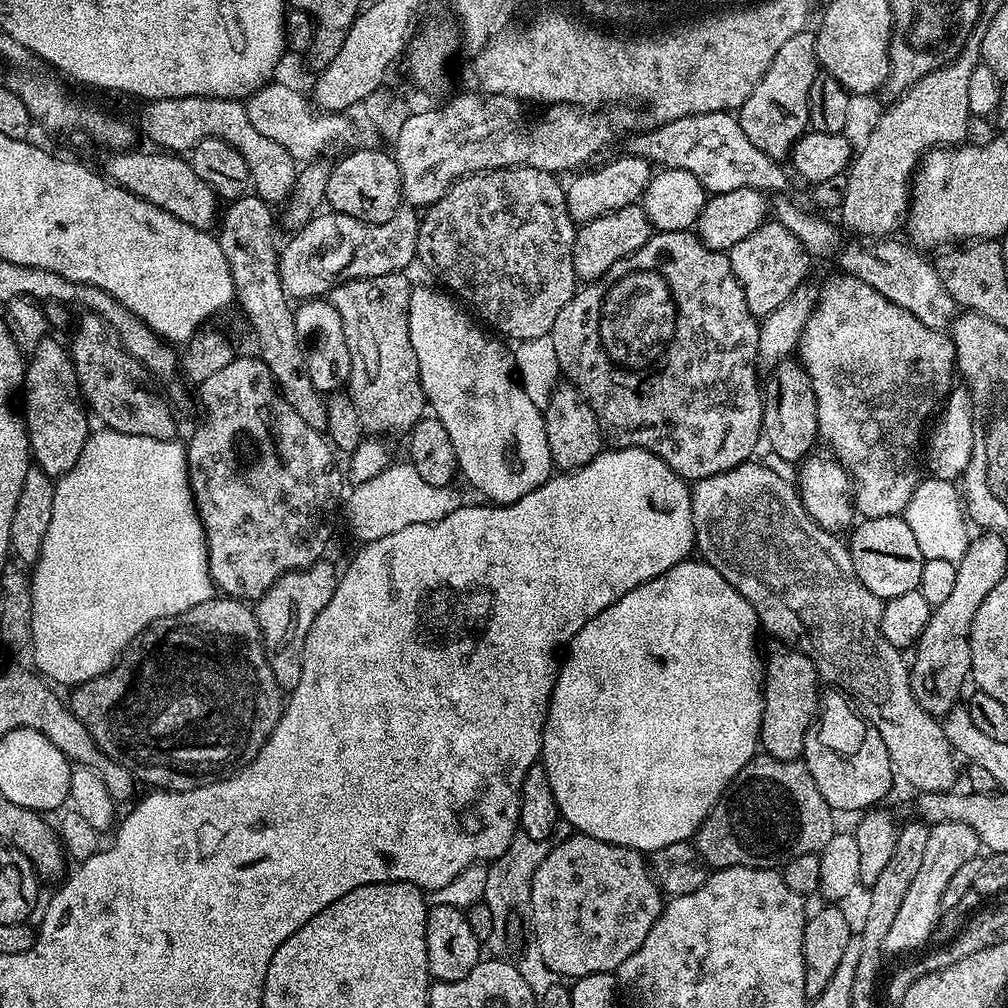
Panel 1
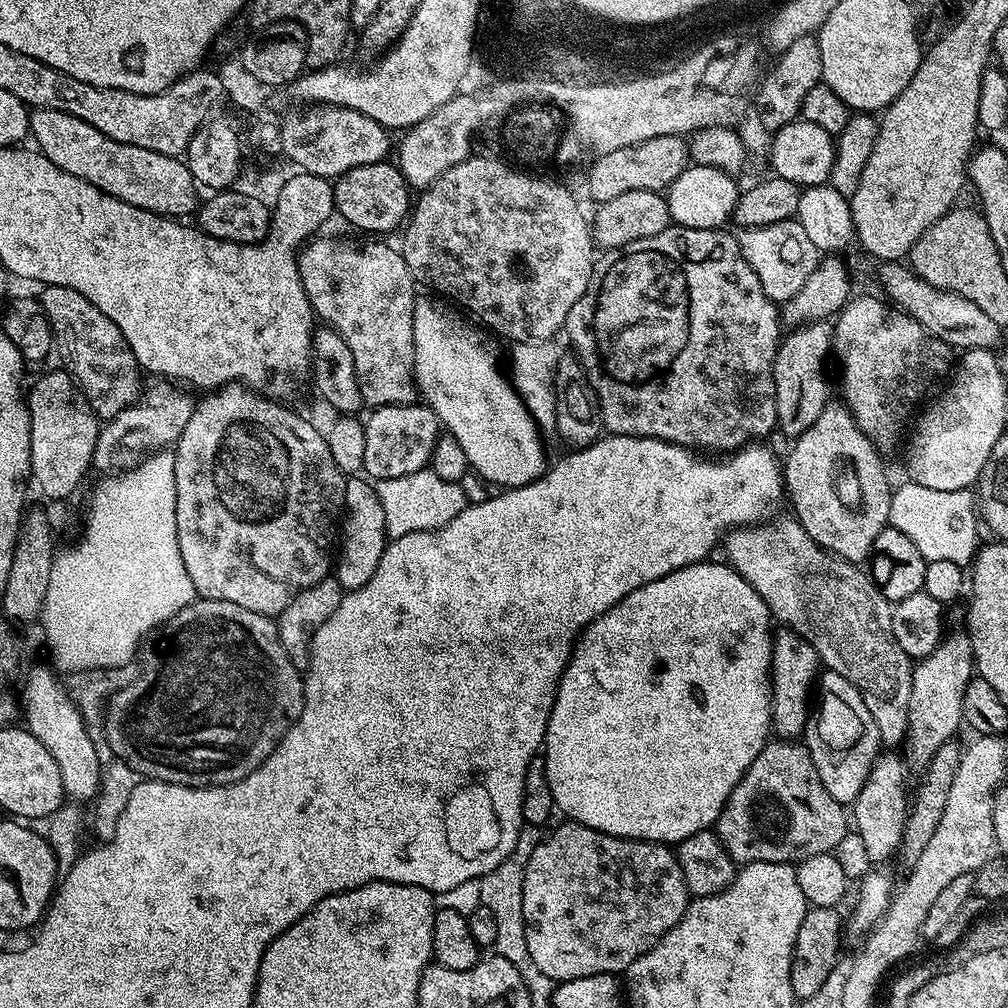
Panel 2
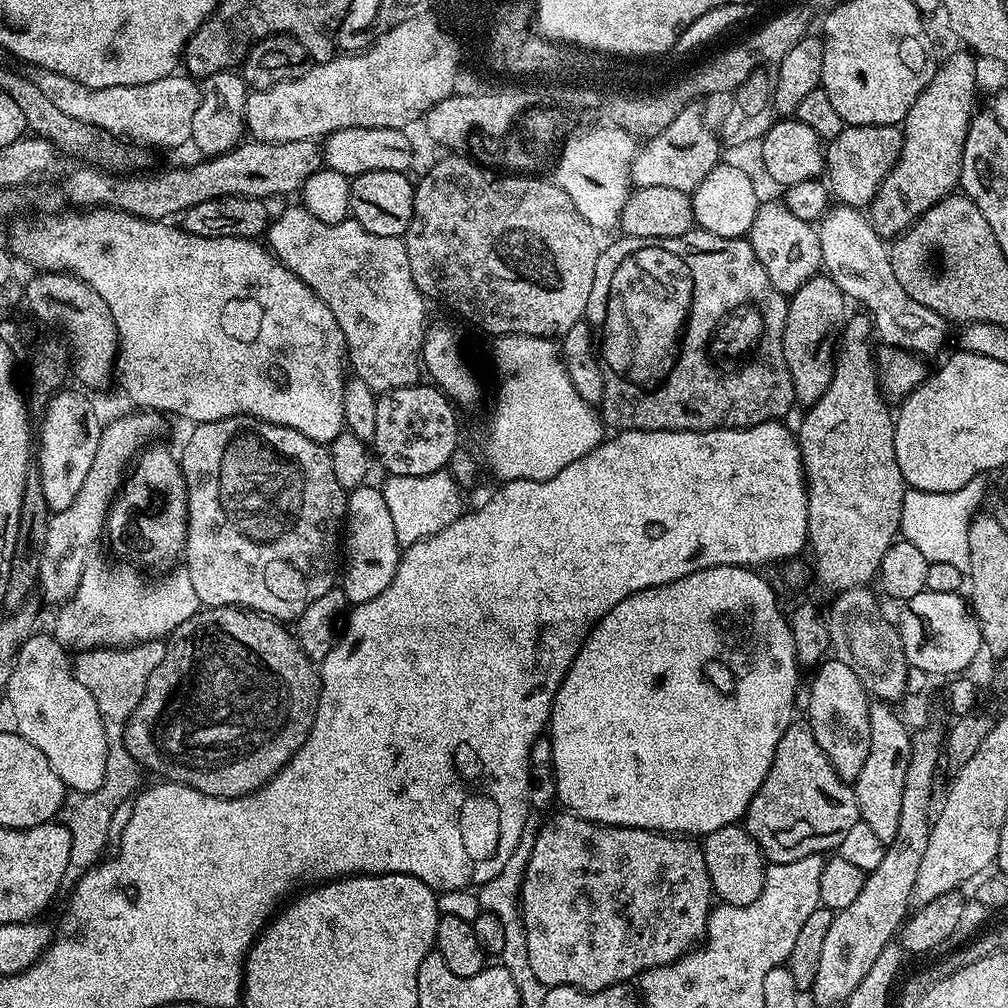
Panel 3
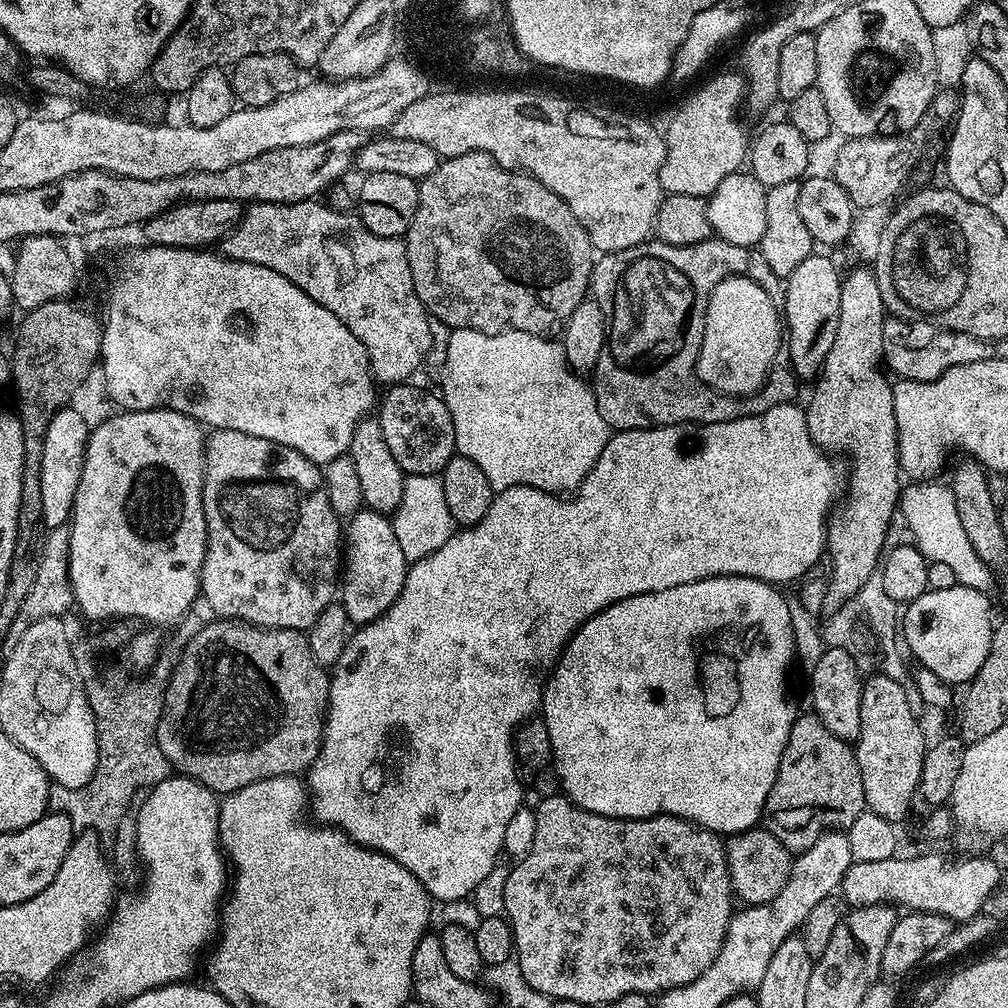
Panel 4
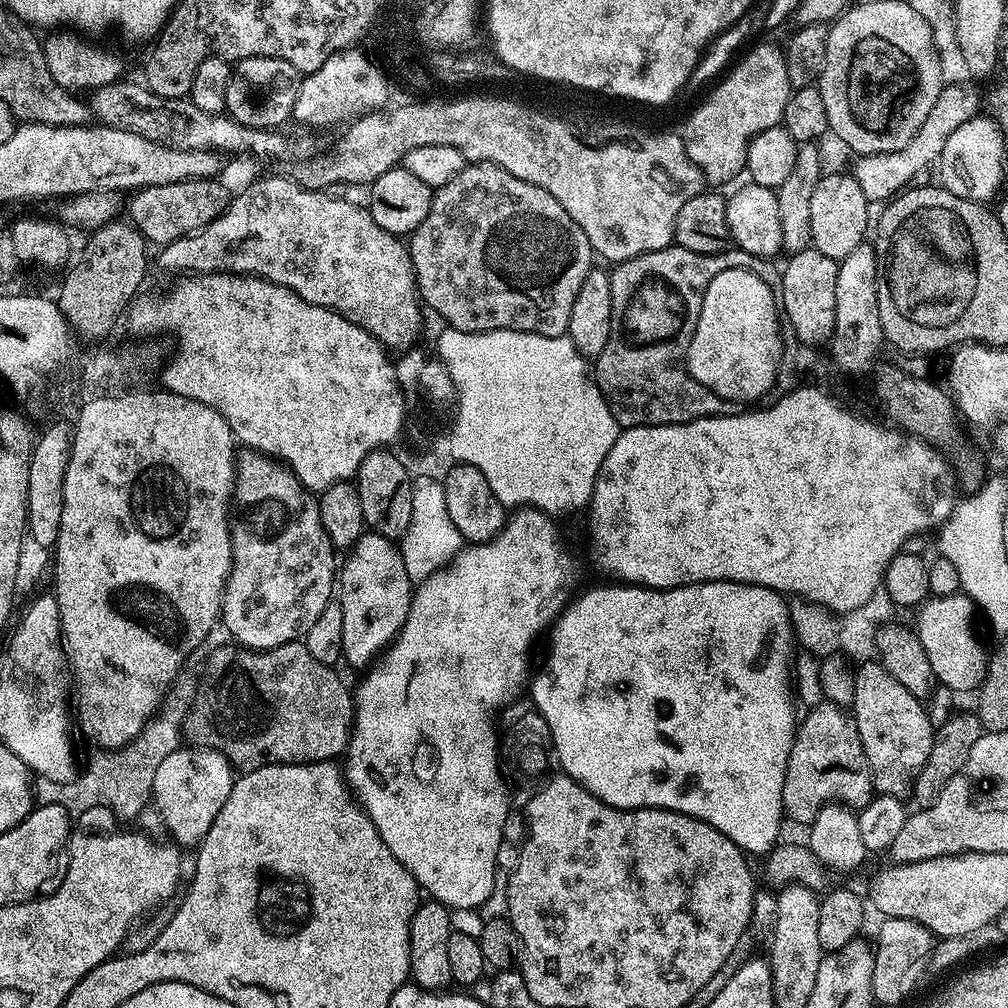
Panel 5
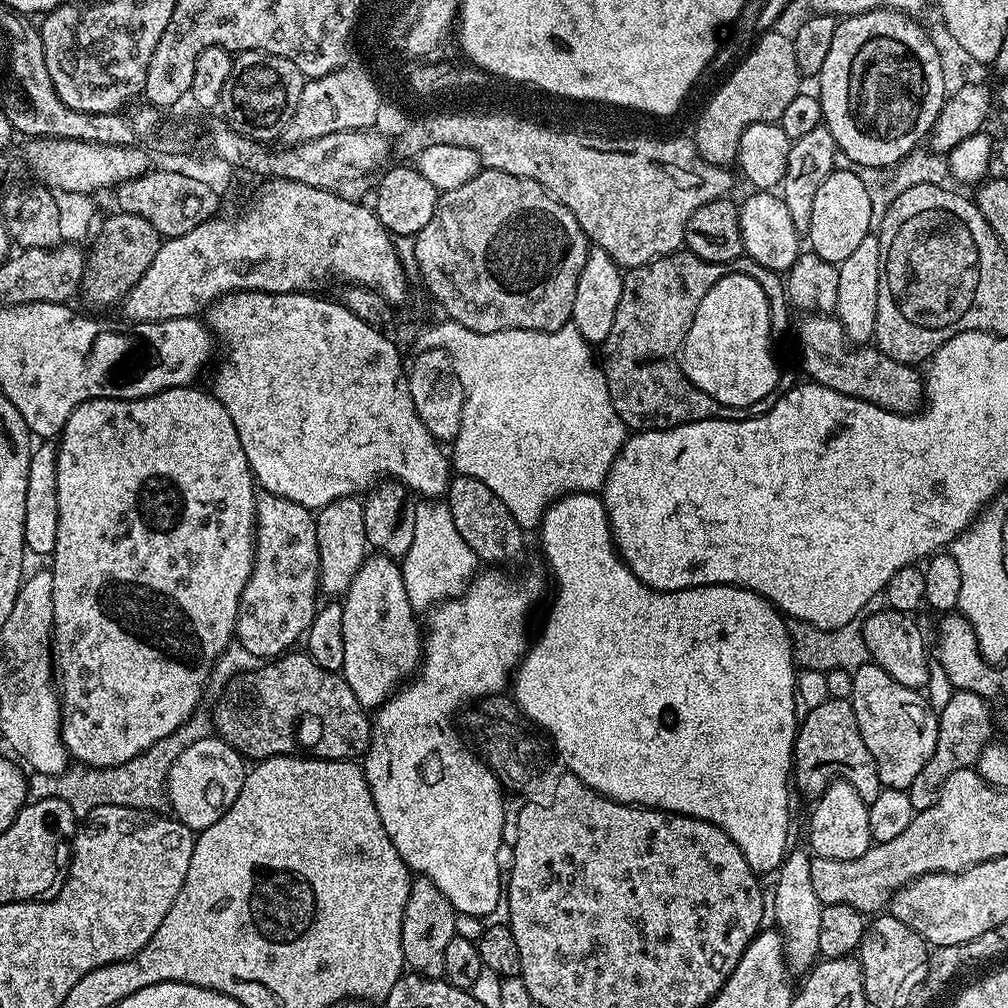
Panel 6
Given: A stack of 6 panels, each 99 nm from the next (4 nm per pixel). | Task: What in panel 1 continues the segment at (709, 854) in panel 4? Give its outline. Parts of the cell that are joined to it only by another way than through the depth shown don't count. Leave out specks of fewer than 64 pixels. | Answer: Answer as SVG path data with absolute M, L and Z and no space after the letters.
M568 835L572 836L566 837L561 844L553 843L549 847L546 858L542 858L542 866L534 870L528 891L526 909L532 919L532 936L536 939L535 955L560 978L579 978L599 972L615 973L622 962L626 962L626 958L630 958L642 942L646 942L650 926L658 922L660 911L665 906L665 897L652 879L645 853L636 848L602 842L598 838Z

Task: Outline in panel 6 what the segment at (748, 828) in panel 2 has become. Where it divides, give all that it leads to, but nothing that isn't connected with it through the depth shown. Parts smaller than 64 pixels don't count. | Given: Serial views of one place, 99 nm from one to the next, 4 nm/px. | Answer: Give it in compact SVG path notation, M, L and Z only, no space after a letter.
M824 698L799 721L794 749L794 784L811 798L819 798L834 780L845 780L858 790L868 805L878 798L882 785L878 766L862 742L858 722L854 718L851 699Z

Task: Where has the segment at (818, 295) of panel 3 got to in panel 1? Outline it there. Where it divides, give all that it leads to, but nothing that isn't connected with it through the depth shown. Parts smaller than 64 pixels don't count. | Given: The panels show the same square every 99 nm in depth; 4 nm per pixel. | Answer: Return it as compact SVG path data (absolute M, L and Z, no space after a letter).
M789 358L782 360L777 368L767 373L764 389L764 409L762 410L762 437L763 443L780 460L785 460L793 466L799 465L805 458L813 455L815 444L818 444L820 431L818 430L818 406L814 398L814 386L806 374L803 364L799 359Z

